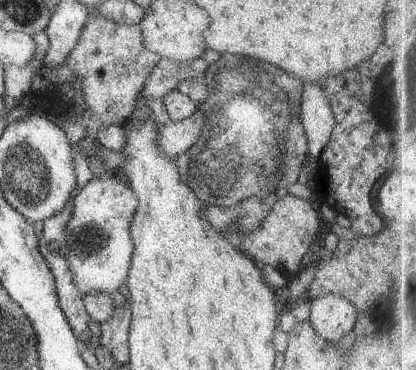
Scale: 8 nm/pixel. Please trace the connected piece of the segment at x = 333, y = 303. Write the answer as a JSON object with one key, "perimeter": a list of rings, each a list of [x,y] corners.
{"perimeter":[[[326,294],[311,301],[310,322],[319,336],[339,342],[354,328],[357,311],[346,298]]]}

